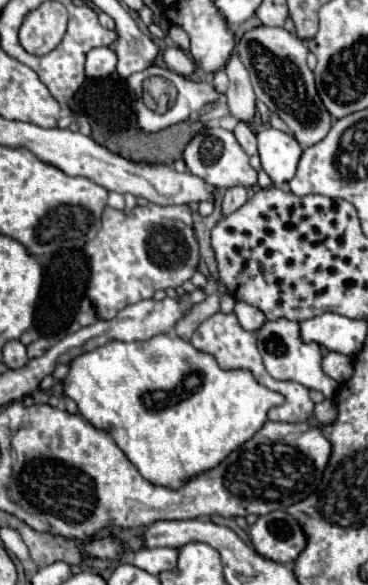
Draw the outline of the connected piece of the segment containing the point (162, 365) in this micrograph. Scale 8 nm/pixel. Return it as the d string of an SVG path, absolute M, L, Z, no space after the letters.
M157 334L143 342L111 340L75 356L69 362L63 388L83 418L113 436L143 478L167 488L179 488L187 478L215 468L227 454L261 430L273 406L285 402L283 394L259 384L249 370L223 370L211 354L169 334Z

